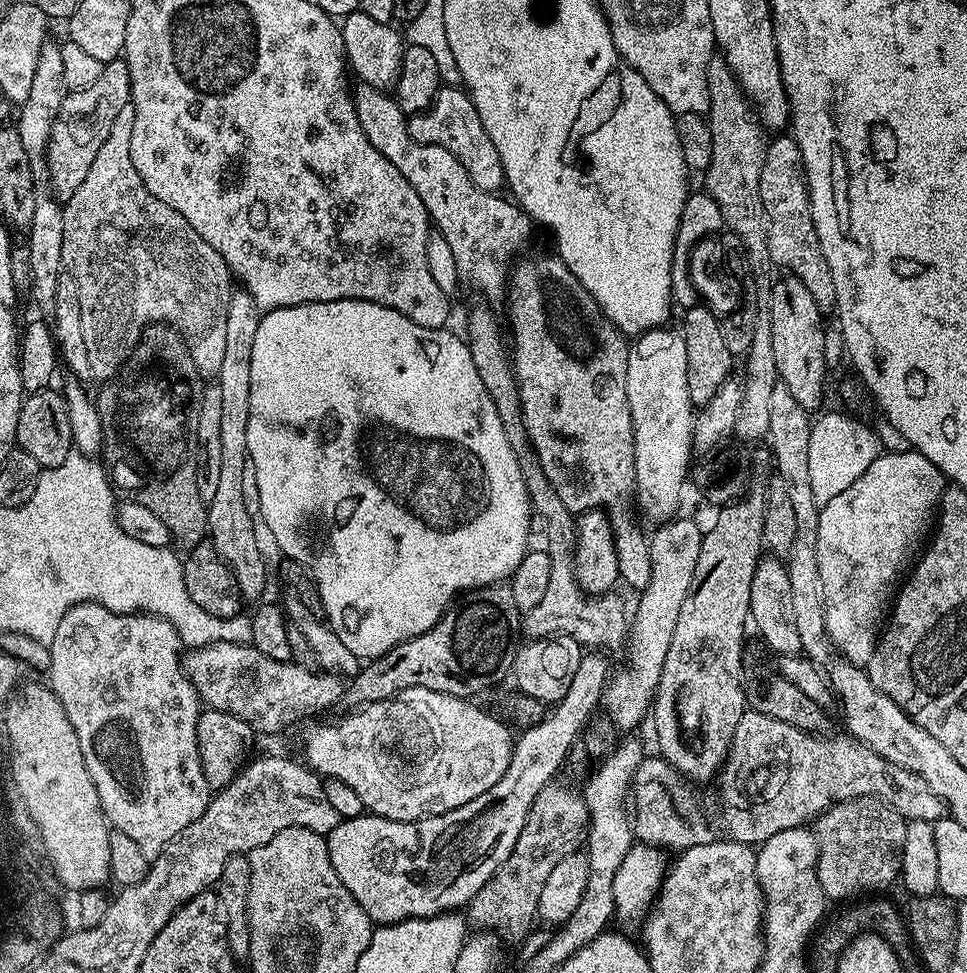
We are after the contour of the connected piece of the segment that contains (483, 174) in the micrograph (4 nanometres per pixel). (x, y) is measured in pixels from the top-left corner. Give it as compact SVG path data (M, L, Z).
M441 87L425 112L413 112L408 116L408 129L410 138L414 138L419 144L437 144L450 150L450 154L454 154L454 158L462 162L466 174L470 174L470 182L474 182L478 190L499 193L500 187L505 187L502 158L498 158L498 150L494 142L490 142L490 134L486 134L482 118L478 118L478 110L463 87Z

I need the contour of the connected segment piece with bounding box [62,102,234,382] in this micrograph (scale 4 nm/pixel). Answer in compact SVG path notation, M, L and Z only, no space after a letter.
M129 102L126 106L122 106L122 110L118 110L118 114L114 118L114 126L110 126L110 134L106 137L106 142L102 142L102 147L98 149L98 155L90 165L90 170L87 172L82 186L78 186L78 190L74 190L74 194L64 204L62 258L64 259L64 268L72 275L78 286L78 303L82 305L82 339L86 342L86 358L90 362L92 376L100 379L100 382L107 382L128 361L132 349L140 343L144 329L149 324L167 324L168 327L175 328L186 342L186 346L190 350L190 358L194 358L196 369L205 377L212 378L222 366L222 357L226 355L226 310L234 291L234 277L228 271L222 254L218 254L218 250L214 250L214 246L210 246L210 242L206 242L206 238L202 238L202 234L198 234L198 230L194 230L194 226L190 226L190 222L186 222L186 218L182 218L182 214L178 214L178 210L170 210L170 206L166 206L166 202L154 198L154 194L150 194L150 190L146 190L146 186L142 182L142 178L138 178L138 170L134 170L134 162L130 158L130 134L133 130L134 106Z

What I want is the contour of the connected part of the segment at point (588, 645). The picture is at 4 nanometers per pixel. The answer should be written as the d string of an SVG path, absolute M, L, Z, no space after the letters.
M472 312L468 316L468 336L466 343L470 350L470 358L474 358L474 366L478 366L478 378L482 378L482 386L486 386L486 394L490 394L490 402L494 402L494 410L498 410L498 418L502 418L502 430L506 430L506 439L510 441L510 450L518 458L518 466L522 470L522 478L526 482L528 496L532 500L532 511L537 517L545 520L544 532L548 535L546 551L550 558L550 586L546 586L546 595L538 601L534 610L523 613L522 632L529 641L543 640L550 636L569 636L574 638L588 650L608 650L604 648L625 647L630 627L630 608L624 605L624 600L616 596L615 591L605 592L600 595L592 595L583 592L576 581L576 562L574 549L576 547L576 516L566 508L554 486L547 480L542 462L538 462L538 454L532 449L530 434L524 425L520 406L520 392L516 389L516 375L512 372L512 361L509 349L506 347L506 338L500 334L500 328L484 312Z

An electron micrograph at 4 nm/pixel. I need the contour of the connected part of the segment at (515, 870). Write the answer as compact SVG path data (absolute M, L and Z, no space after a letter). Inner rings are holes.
M553 782L538 790L534 806L530 806L526 826L522 826L522 834L518 834L514 850L510 850L510 858L498 866L486 886L482 886L482 890L478 890L466 905L466 920L473 929L493 928L497 933L492 932L500 940L509 940L512 946L520 944L537 923L538 898L542 898L546 877L566 854L581 851L588 835L588 807L579 787L571 788L560 783Z

